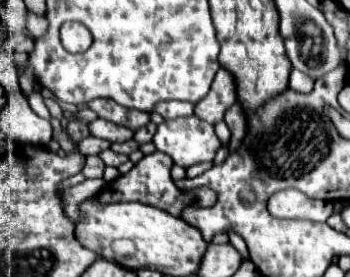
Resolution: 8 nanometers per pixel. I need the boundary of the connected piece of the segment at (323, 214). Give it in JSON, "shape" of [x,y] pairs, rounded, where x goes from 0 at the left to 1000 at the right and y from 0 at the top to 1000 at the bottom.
{"shape":[[[814,682],[786,697],[769,718],[769,762],[797,791],[883,791],[883,798],[934,798],[951,762],[946,726],[889,718],[849,682]]]}

